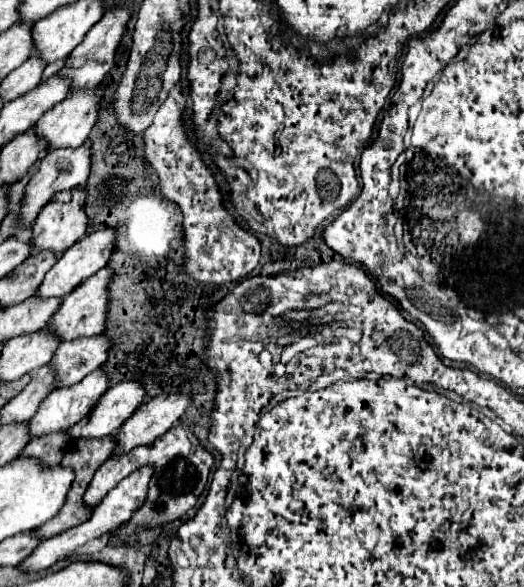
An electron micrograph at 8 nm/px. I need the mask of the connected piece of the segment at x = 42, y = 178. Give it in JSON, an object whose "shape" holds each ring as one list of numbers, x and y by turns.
{"shape":[[82,145,82,149,56,149,54,153,48,153,42,163,40,163,40,169,38,173,30,179,30,183,26,185,26,191,24,191,24,199,22,199,22,205,20,205,20,217,18,217,18,223,22,229,28,229,38,213,42,211,42,207,56,195,56,193,62,193,62,191,70,191,78,185,86,185,86,179,88,179,88,173,90,173,90,149,86,145]]}

